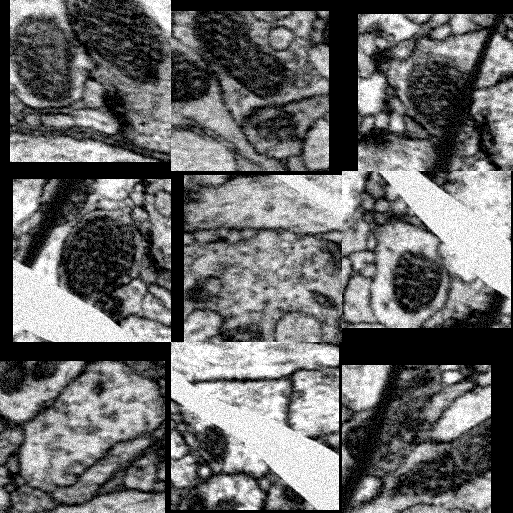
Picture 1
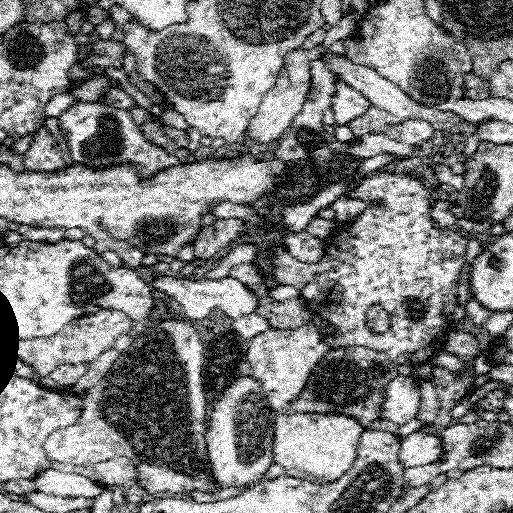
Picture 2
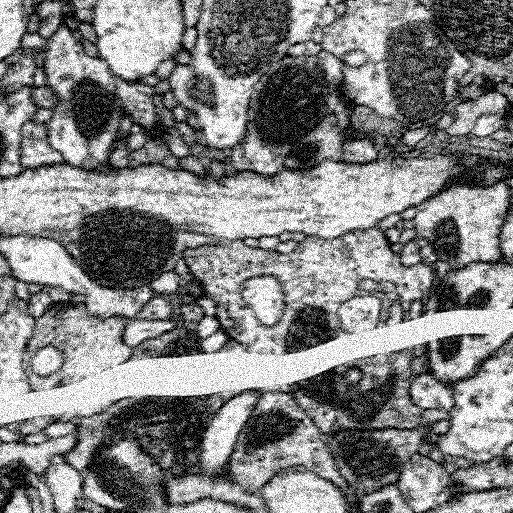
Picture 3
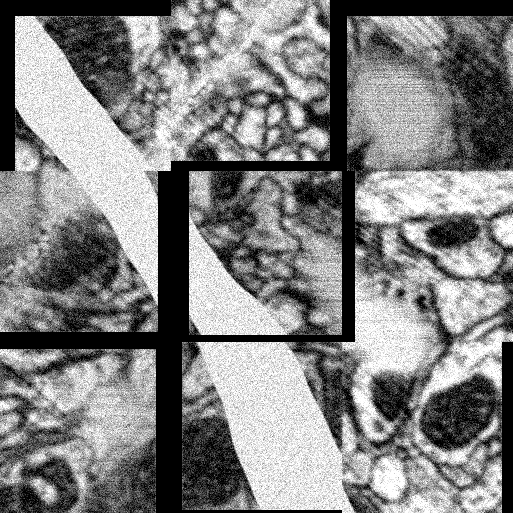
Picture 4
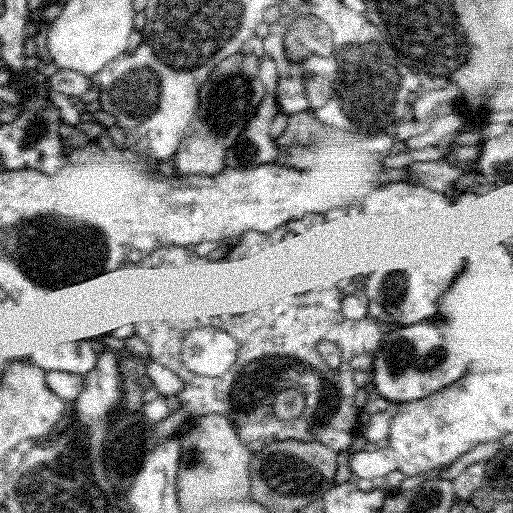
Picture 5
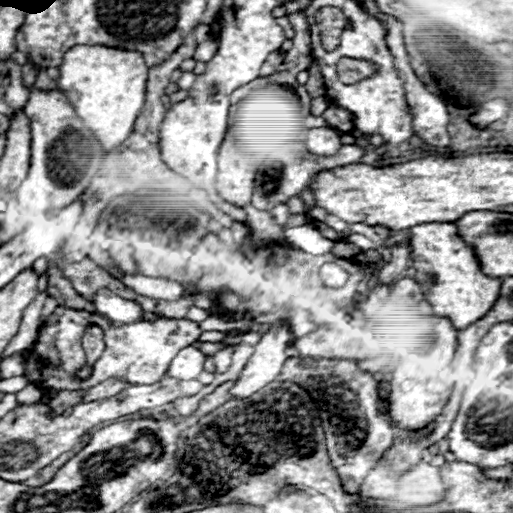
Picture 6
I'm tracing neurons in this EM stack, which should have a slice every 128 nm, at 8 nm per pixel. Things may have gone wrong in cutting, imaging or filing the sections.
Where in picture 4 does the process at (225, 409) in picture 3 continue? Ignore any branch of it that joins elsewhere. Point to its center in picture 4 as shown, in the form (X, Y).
(284, 316)

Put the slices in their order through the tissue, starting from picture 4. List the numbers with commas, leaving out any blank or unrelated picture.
4, 6, 1, 3, 5, 2

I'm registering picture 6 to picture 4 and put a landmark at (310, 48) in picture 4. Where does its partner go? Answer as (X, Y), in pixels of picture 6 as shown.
(365, 68)

